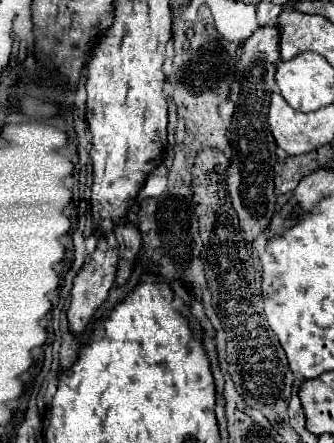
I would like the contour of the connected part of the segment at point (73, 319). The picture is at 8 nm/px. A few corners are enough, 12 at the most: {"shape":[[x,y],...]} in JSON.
{"shape":[[99,239],[77,273],[67,311],[81,335],[107,299],[117,271],[117,249]]}

